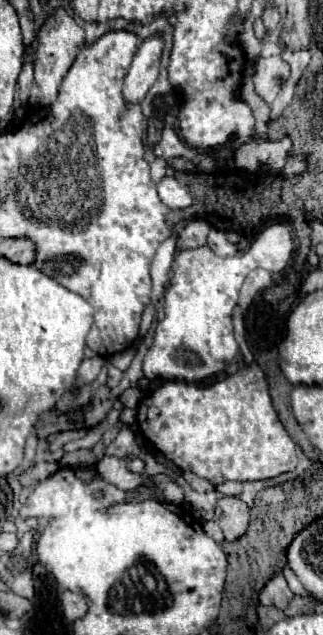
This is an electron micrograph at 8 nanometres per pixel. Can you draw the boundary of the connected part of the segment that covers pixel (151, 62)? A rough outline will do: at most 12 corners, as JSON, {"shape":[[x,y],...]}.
{"shape":[[161,36],[137,48],[123,98],[141,104],[157,80]]}

